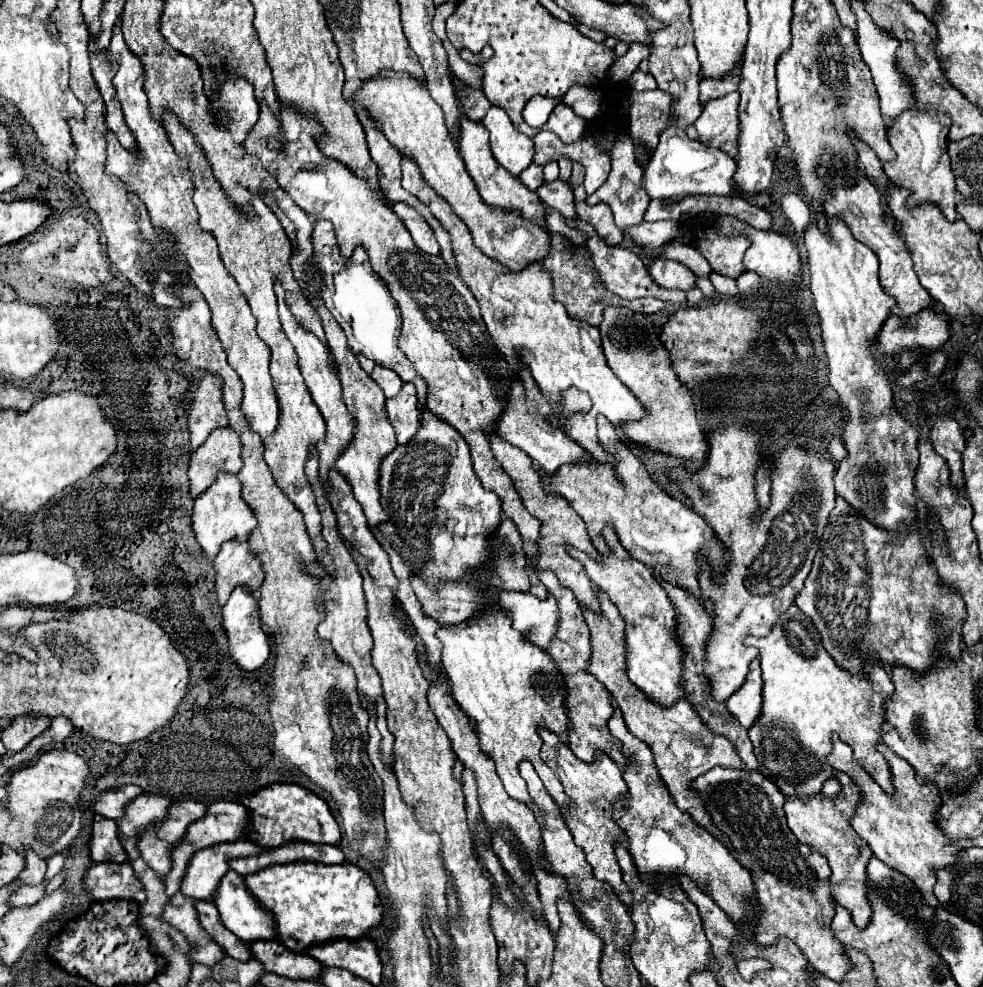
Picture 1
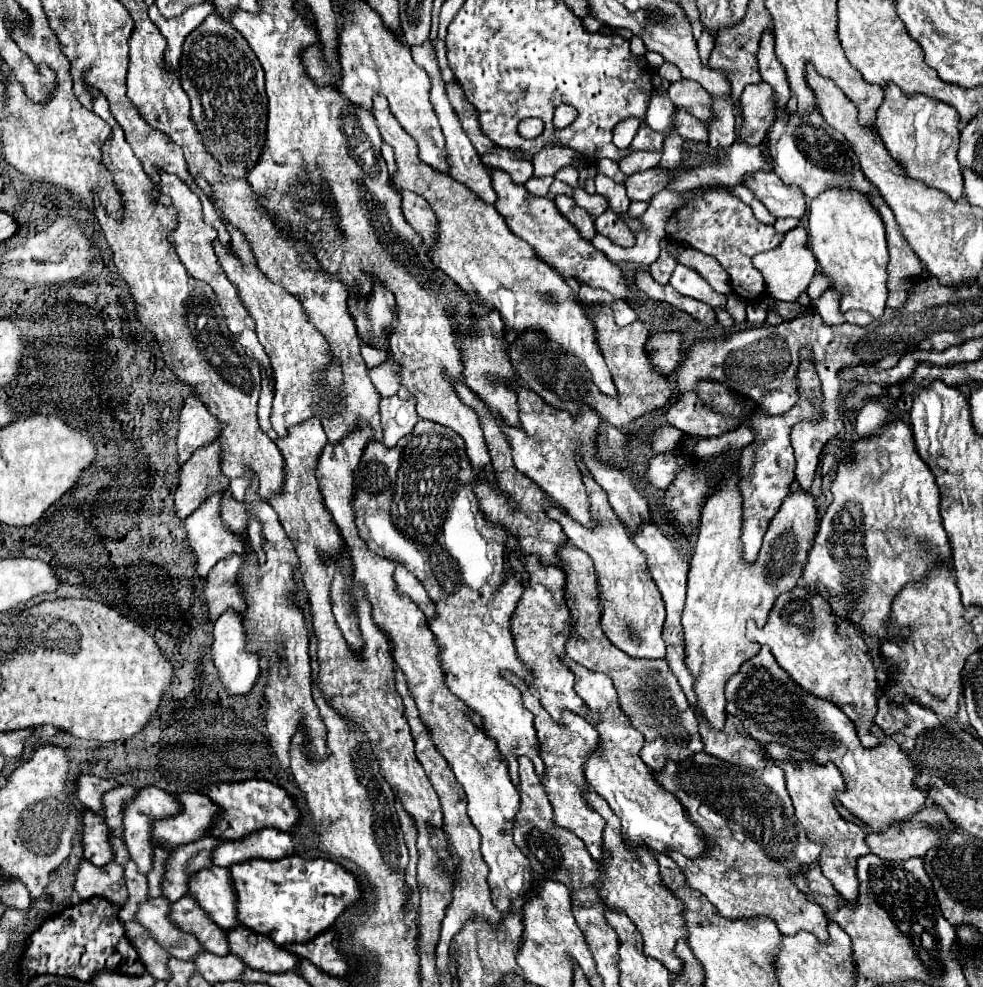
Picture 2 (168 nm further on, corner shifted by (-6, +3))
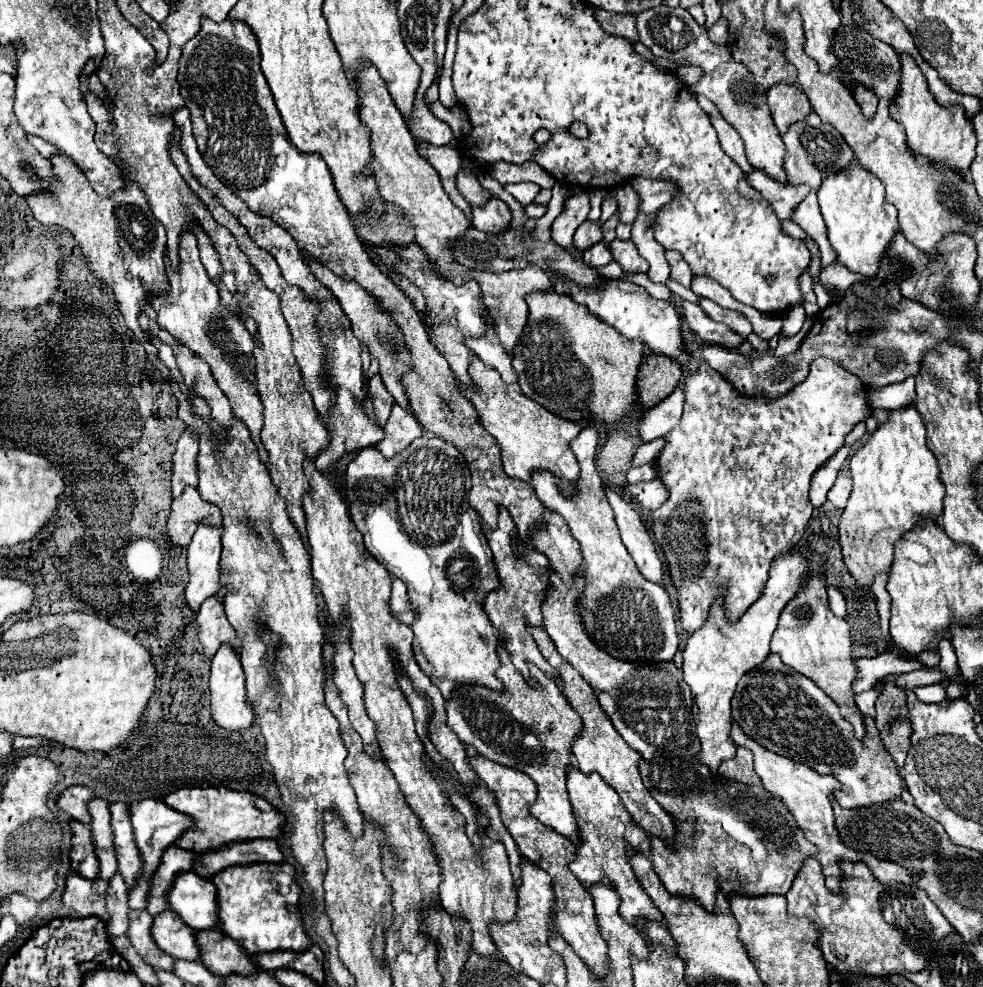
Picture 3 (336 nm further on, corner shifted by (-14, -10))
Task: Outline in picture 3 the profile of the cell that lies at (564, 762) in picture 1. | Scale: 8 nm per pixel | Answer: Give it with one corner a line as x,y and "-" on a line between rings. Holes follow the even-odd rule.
503,642
499,644
499,658
501,666
497,676
503,682
503,692
491,692
489,688
459,688
459,692
455,692
447,702
447,726
463,744
473,744
481,756
529,774
539,790
537,800
531,806
531,814
545,826
555,828
555,832
563,834
573,844
579,844
579,826
575,822
565,784
567,768
571,768
573,760
571,746
583,730
583,720
563,698
555,680
529,664
531,676
541,684
539,692
535,692
511,664

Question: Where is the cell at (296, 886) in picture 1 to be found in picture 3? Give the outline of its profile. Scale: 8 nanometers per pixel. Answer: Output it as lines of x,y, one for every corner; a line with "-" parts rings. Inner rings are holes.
249,864
233,866
211,878
219,896
221,932
239,940
251,956
275,950
303,952
311,946
301,912
301,886
295,880
295,866
283,864

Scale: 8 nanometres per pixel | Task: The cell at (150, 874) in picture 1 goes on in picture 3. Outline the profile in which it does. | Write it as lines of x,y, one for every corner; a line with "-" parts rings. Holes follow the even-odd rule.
115,874
109,880
109,890
107,890
107,910
111,912
111,920
107,922
107,932
111,936
121,936
127,934
129,928
129,888
123,880
121,874

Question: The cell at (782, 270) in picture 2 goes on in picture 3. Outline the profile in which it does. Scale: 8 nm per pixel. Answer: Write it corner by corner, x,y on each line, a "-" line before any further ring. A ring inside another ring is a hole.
795,304
791,308
787,308
787,312
783,314
783,334
785,336
793,336
801,330
805,322
805,310
801,304

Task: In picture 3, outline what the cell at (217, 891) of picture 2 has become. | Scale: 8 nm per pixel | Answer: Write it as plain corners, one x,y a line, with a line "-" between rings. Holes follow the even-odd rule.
195,872
179,874
167,900
169,908
177,912
197,932
217,930
221,926
217,916
217,890
209,878
203,878

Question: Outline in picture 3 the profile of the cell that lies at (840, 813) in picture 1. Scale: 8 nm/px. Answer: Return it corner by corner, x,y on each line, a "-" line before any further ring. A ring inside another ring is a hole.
733,724
733,730
731,730
731,738
737,746
743,746
743,748
749,748
753,754
755,754
755,772
759,774
763,786
767,788
767,792
771,792
773,796
779,796
789,812
795,816
799,828
805,832
807,840
813,842
817,848
819,848
819,854
817,854
817,860
823,868
823,876
825,876
825,884
831,892
841,892
841,882
843,882
843,870
839,866
841,860
851,860
851,862
857,862
861,860
859,858
859,852
849,848
847,844
843,844
841,836
839,836
839,830
835,826
835,816
833,816
833,808
831,808
831,794
835,790
841,790
839,786
839,780
835,780
833,774
827,774
827,776
821,776
817,774
815,770
811,770
809,766
801,764
801,762
795,762
795,760
789,760
785,756
779,756
775,752
769,752
765,750
763,746
755,744
755,740
751,740
747,734
743,734
743,730
739,730
737,724

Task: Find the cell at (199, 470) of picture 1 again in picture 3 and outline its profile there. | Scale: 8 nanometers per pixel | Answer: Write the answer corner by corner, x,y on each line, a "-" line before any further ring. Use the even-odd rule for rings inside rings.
187,486
171,504
171,514
167,520
169,538
177,546
187,546
199,524
221,526
221,512
215,504
201,500
199,490

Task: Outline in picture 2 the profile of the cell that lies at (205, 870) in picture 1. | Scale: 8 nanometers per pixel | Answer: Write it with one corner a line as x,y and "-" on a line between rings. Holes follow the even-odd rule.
203,837
195,843
177,847
171,853
171,859
167,859
167,871
163,873
163,897
175,903
187,895
187,877
205,867
211,867
211,851
219,843
223,841
217,837

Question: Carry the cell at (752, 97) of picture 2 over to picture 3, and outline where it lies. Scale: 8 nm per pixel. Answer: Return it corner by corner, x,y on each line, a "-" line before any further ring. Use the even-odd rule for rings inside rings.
775,84
775,88
767,92
767,106
781,134
785,134
791,124
811,114
809,100
803,96
803,92
797,86
789,86
789,84

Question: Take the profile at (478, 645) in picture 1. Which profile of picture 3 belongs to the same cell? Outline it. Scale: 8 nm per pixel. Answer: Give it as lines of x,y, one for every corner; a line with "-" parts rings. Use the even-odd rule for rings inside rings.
423,434
419,440
413,440
411,446
403,452
399,452
399,456
387,460
377,448
363,448
349,464
347,464
347,474
345,474
345,482
347,482
347,494
349,494
349,514
351,514
351,520
353,524
357,526
357,530
363,534
363,540
365,540
365,548
367,552
387,568
387,572
399,580
403,580
407,584
407,592
409,592
409,600
413,604
413,608
419,612
415,624
411,626
415,638
413,638
413,652
415,652
415,660
417,664
423,668
423,672
431,678
431,682
441,690
443,698
449,700
451,694
457,690
457,686
485,686
489,690
497,690
501,692
503,690
503,684
495,678
495,670
499,668
499,656
497,656
497,644
499,644
499,636
489,620
489,616
485,614
483,610
483,600
489,592
497,590
501,580
499,580
499,574
497,574
497,568
493,564
493,554
487,546
487,540
485,540
485,534
481,530
481,518
479,514
467,506
467,494
471,490
471,472
469,472
469,466
463,458
463,454
453,448
447,440
439,440
439,436
431,436
431,434

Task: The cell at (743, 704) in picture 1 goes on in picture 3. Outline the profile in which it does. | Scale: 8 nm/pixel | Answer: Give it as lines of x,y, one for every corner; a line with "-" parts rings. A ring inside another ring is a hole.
771,654
761,666
747,672
735,690
735,696
731,700
733,706
733,722
757,744
763,748
781,754
785,758
791,758
795,762
803,762
809,768
813,768
819,774
833,774
841,782
841,792
837,794
837,802
843,808
863,808
863,806
875,806
885,804
891,800
897,800
903,796
907,786
903,784
903,778
899,776
897,764
893,762
891,754
883,746
879,738
879,730
875,726
875,720
865,716
865,740
863,744
853,736
853,726
841,716
839,706
825,696
811,680
805,676
799,676
795,670
787,668
777,654

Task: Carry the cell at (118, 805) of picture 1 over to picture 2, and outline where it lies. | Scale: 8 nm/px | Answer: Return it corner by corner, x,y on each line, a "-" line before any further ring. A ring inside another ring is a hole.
81,773
77,777
77,789
75,789
75,797
91,811
101,811
103,803
101,797
105,791
117,787
119,783
111,781
111,779
101,779
97,775
89,775
89,773

